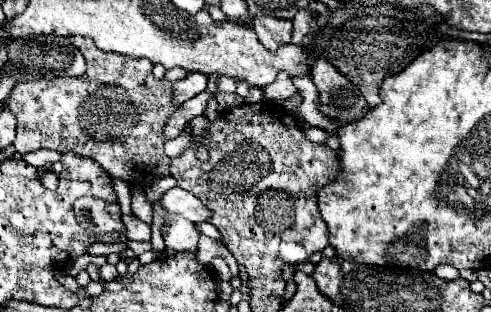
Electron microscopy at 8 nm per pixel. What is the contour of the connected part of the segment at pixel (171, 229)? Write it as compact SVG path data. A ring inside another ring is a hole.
M164 213L162 227L166 227L162 237L168 249L174 249L174 251L196 251L198 249L200 233L196 231L194 223L188 223L188 219L180 215Z

